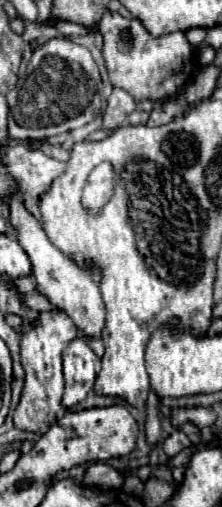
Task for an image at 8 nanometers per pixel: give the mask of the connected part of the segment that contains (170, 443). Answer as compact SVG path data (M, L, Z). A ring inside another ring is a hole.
M174 430L164 442L164 452L168 458L174 458L178 452L182 452L184 448L190 448L190 446L192 446L192 442L188 440L188 436L182 430Z

